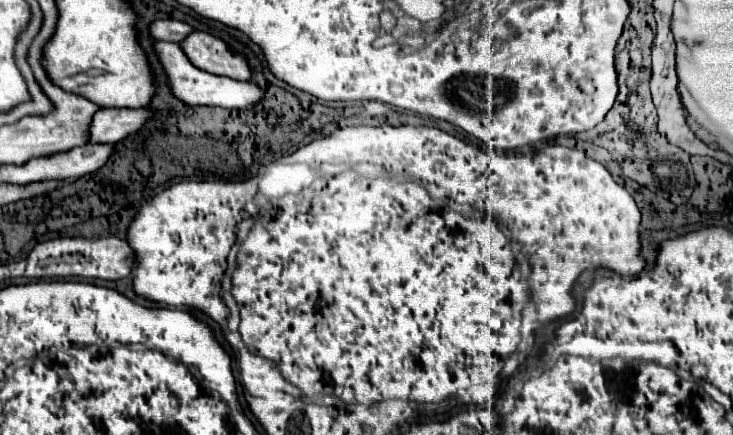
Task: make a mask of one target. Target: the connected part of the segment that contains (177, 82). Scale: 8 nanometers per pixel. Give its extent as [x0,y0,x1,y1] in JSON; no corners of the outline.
[156,41,266,109]

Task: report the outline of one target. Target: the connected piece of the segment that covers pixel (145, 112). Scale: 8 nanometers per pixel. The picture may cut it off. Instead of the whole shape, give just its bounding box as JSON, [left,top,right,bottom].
[90,107,154,143]

